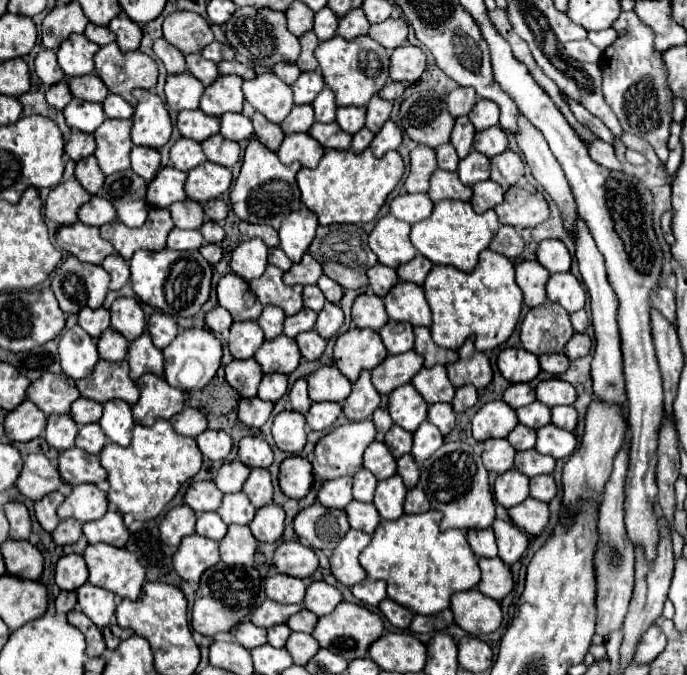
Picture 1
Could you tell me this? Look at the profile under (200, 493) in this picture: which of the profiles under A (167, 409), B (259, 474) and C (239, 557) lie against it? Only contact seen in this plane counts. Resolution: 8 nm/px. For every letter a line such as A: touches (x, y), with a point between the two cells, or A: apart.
A: apart
B: apart
C: apart

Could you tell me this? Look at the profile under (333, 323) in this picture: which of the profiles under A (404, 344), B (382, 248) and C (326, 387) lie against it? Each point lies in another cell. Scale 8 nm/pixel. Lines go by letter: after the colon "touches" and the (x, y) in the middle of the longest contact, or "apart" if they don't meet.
A: apart
B: apart
C: apart

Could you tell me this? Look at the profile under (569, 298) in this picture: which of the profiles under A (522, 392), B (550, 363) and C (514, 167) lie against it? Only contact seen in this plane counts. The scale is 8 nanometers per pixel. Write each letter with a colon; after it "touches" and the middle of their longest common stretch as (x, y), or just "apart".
A: apart
B: apart
C: apart

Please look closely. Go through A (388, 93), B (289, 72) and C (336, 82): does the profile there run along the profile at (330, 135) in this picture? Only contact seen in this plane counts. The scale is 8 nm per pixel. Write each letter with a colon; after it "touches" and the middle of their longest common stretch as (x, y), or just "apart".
A: apart
B: apart
C: apart

